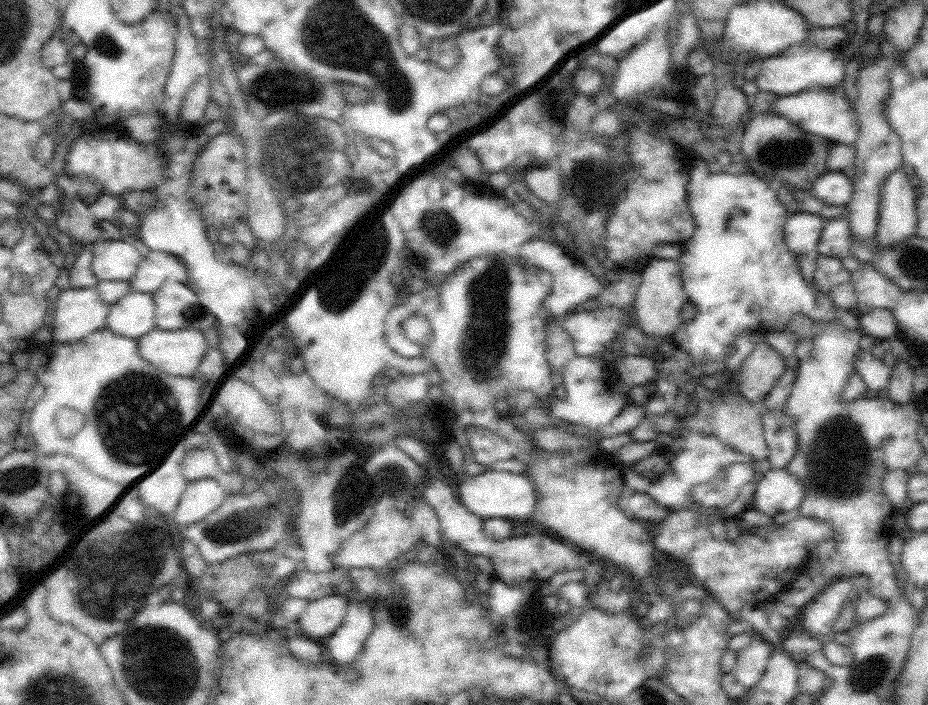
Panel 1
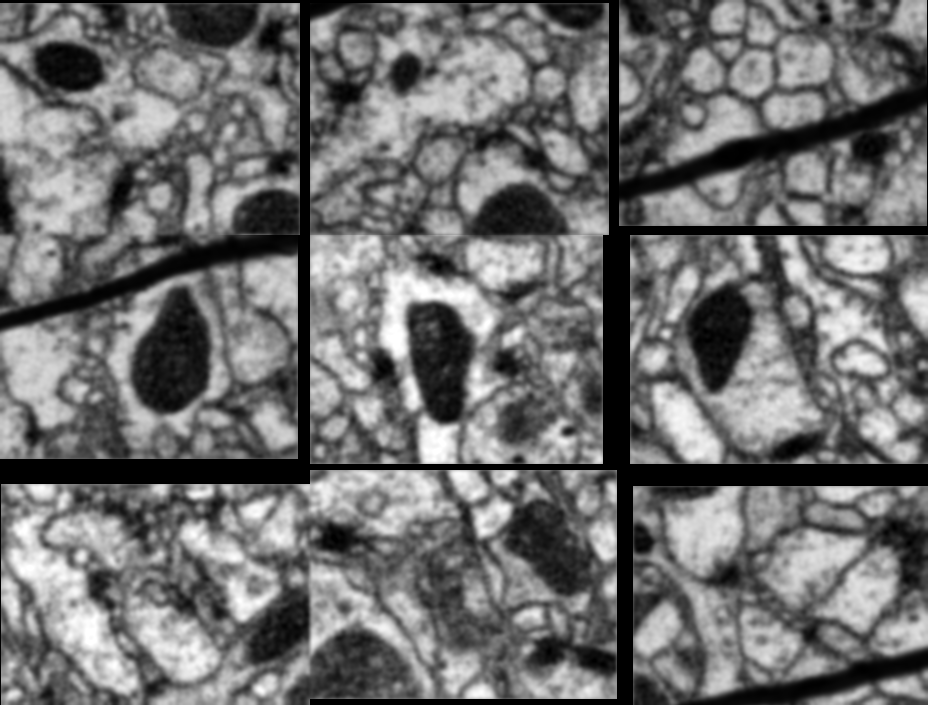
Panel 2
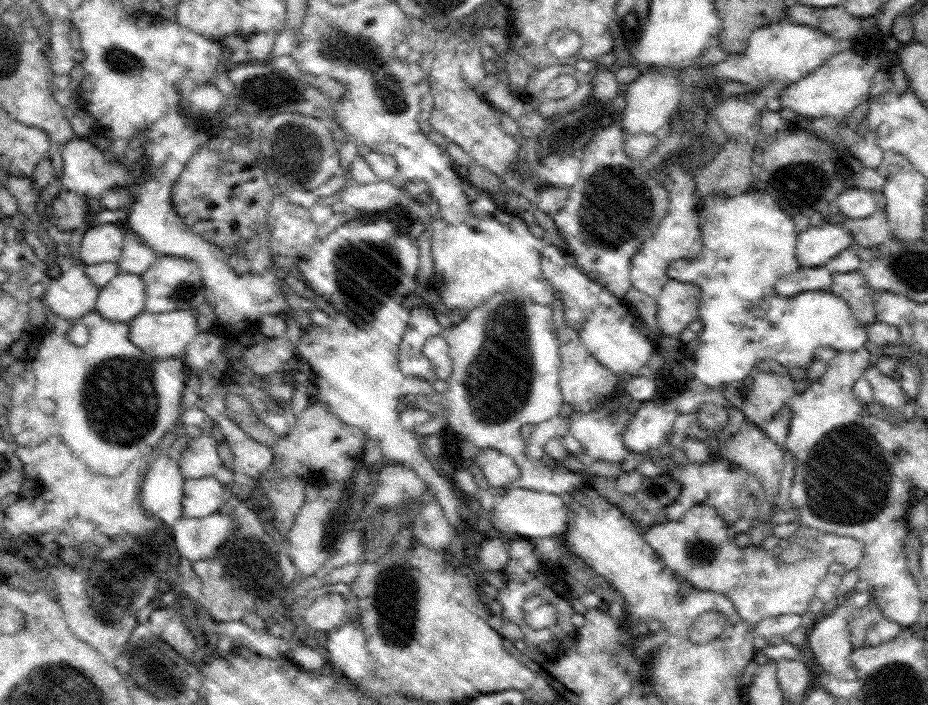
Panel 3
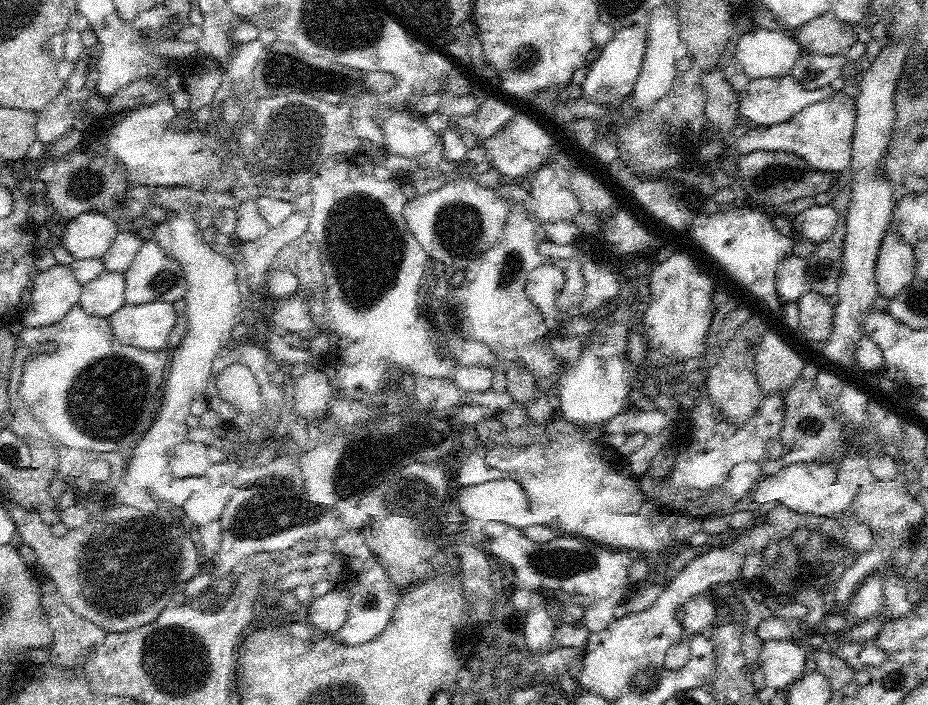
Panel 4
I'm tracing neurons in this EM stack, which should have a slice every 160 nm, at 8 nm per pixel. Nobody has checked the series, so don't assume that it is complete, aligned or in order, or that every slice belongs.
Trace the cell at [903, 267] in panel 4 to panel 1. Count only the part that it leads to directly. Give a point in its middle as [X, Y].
[899, 218]

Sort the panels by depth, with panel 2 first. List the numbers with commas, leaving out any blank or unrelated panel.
2, 3, 1, 4

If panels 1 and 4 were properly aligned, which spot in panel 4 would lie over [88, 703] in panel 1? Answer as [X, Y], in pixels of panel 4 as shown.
[103, 704]

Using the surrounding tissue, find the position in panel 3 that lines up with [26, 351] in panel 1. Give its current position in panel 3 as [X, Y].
[12, 338]

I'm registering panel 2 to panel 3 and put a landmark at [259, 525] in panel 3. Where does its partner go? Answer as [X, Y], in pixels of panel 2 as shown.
[561, 500]

